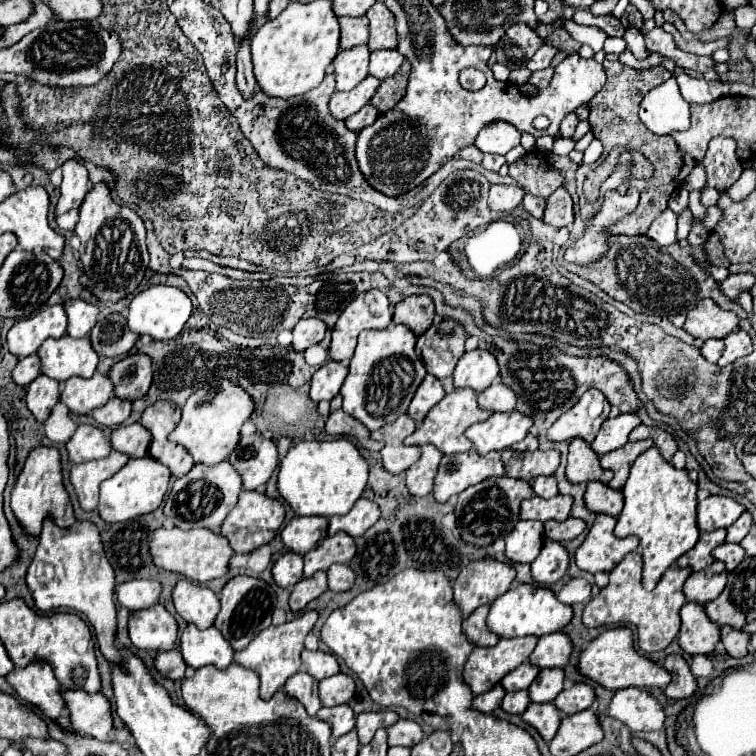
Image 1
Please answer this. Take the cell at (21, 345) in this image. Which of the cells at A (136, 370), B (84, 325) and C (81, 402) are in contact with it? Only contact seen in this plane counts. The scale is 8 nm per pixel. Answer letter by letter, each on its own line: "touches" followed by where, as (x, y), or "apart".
A: apart
B: touches (65, 317)
C: apart

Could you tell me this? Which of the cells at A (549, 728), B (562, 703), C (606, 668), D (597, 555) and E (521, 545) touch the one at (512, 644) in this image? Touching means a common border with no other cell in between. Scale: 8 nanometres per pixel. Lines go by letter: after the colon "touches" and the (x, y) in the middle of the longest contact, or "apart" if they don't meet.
A: apart
B: apart
C: apart
D: apart
E: apart

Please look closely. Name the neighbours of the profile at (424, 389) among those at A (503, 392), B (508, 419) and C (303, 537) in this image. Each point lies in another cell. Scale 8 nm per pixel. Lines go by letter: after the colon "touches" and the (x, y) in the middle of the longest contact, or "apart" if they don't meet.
A: apart
B: apart
C: apart

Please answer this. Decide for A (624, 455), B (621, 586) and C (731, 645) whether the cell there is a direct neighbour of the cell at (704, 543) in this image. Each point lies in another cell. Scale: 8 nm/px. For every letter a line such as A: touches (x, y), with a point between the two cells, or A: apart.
A: apart
B: touches (684, 567)
C: apart

